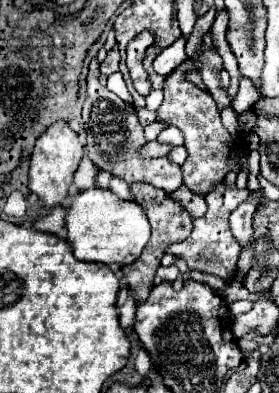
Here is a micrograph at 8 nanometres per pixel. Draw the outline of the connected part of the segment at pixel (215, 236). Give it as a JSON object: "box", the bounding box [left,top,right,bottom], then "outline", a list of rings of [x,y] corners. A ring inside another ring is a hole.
{"box":[168,184,250,280],"outline":[[[218,184],[214,188],[212,194],[208,194],[208,214],[202,220],[196,220],[192,224],[192,234],[190,238],[182,240],[180,244],[174,244],[168,248],[170,254],[180,256],[188,268],[196,268],[208,274],[216,274],[224,280],[230,280],[234,270],[236,270],[236,262],[238,262],[238,254],[240,254],[240,246],[234,240],[230,226],[228,226],[228,218],[230,214],[248,198],[250,190],[240,190],[240,188],[226,188],[224,184]]]}

